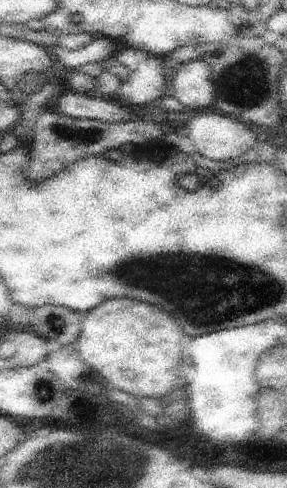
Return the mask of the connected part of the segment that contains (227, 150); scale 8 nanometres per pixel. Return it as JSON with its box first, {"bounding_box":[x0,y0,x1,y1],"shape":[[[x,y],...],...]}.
{"bounding_box":[183,112,257,162],"shape":[[[213,112],[197,114],[183,126],[183,132],[195,146],[197,154],[215,162],[237,158],[257,142],[253,126]]]}

